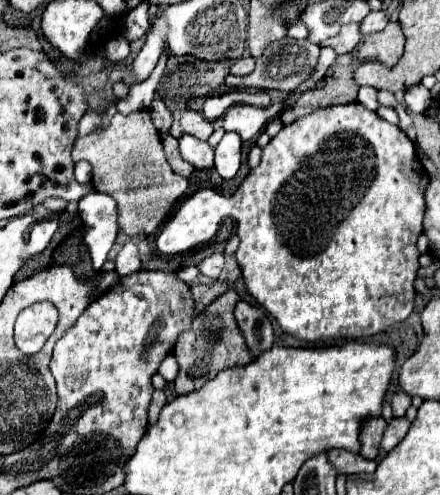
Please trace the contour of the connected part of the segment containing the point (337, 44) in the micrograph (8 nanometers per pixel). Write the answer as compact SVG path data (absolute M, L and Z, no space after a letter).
M346 24L334 38L328 38L322 46L334 48L336 54L348 54L356 48L358 42L360 42L360 24Z

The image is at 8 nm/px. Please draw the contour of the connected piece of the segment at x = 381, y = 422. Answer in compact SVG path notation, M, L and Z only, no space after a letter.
M370 418L364 422L362 426L362 450L360 456L366 460L374 460L378 456L378 448L380 448L380 440L382 434L386 430L386 420L384 418Z

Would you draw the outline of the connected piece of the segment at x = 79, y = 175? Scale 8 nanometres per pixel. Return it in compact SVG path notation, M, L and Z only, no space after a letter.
M80 160L76 164L76 180L80 184L90 184L92 182L92 166L86 160Z

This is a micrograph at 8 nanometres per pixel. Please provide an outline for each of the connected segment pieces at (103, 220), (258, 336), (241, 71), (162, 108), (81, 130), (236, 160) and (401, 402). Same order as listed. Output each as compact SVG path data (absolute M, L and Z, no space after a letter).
M88 190L78 203L78 214L86 224L86 246L92 256L92 268L102 270L110 248L118 236L118 204L104 192Z
M240 300L234 314L236 314L238 326L240 326L240 330L242 330L242 334L244 334L254 356L262 354L264 350L268 350L274 344L272 324L270 324L264 310L254 308L248 302Z
M240 58L240 60L236 60L236 64L232 66L232 74L234 76L246 76L246 74L250 74L254 70L254 58Z
M156 93L154 94L150 112L152 121L160 134L167 134L173 123L173 116L172 113L166 108L164 101Z
M92 110L92 112L88 112L88 114L80 120L80 124L78 124L78 138L84 136L84 134L88 134L88 130L96 130L96 128L102 124L102 116L104 116L102 110Z
M228 132L224 134L224 138L220 140L220 144L216 146L216 172L224 178L224 180L232 180L240 168L240 146L242 140L236 132Z
M398 392L398 394L394 394L394 398L392 398L394 416L404 416L410 404L412 404L412 402L410 402L410 396L408 396L406 392Z

